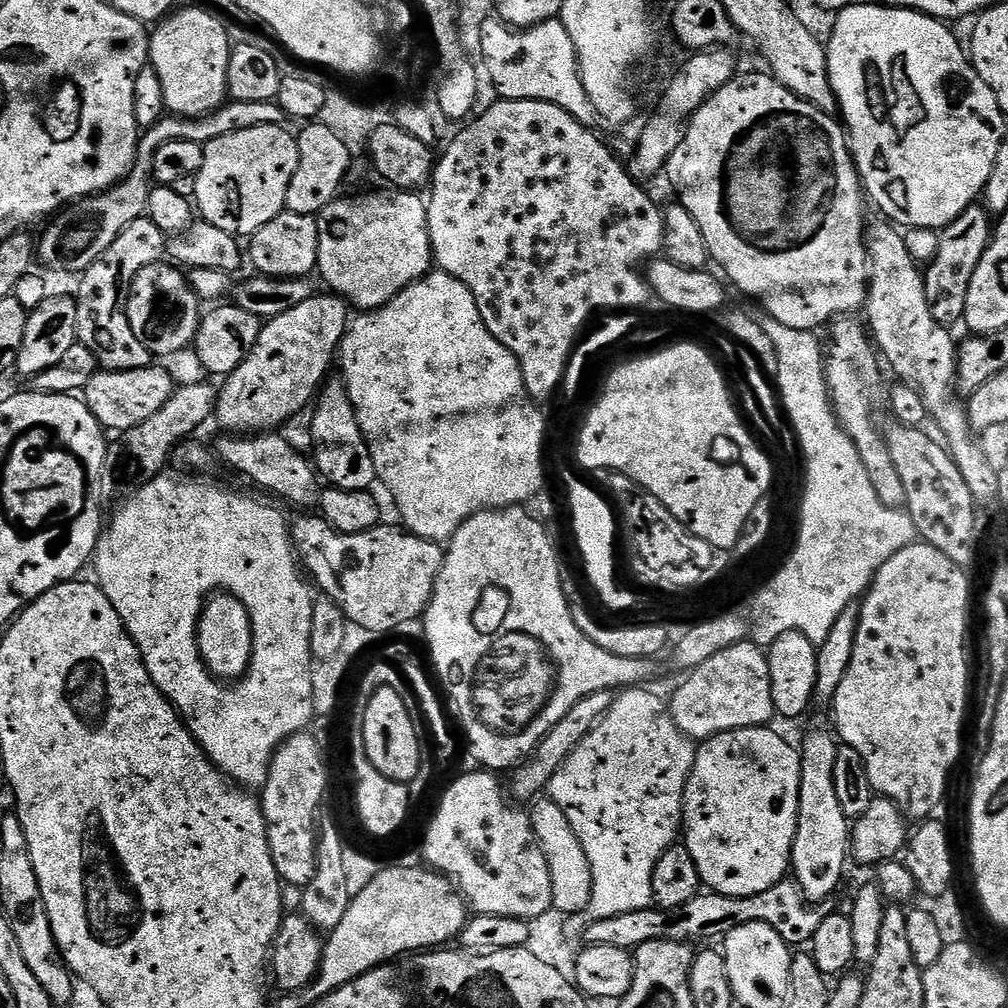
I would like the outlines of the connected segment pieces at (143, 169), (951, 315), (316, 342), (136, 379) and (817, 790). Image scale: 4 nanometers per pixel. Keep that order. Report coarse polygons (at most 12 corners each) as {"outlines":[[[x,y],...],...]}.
{"outlines":[[[225,102],[196,120],[165,115],[143,129],[127,177],[69,204],[34,252],[83,274],[148,211],[156,151],[283,125],[275,102]],[[983,206],[939,229],[923,269],[934,322],[964,319],[993,225]],[[335,294],[265,321],[214,418],[268,432],[313,401],[350,322]],[[159,366],[98,370],[82,399],[119,434],[166,406],[171,374]],[[838,740],[800,752],[791,875],[809,902],[844,876],[850,821],[834,794]]]}

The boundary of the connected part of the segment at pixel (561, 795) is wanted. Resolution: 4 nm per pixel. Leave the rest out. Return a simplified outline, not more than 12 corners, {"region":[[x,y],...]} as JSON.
{"region":[[621,691],[547,799],[590,862],[589,921],[653,907],[696,748]]}

